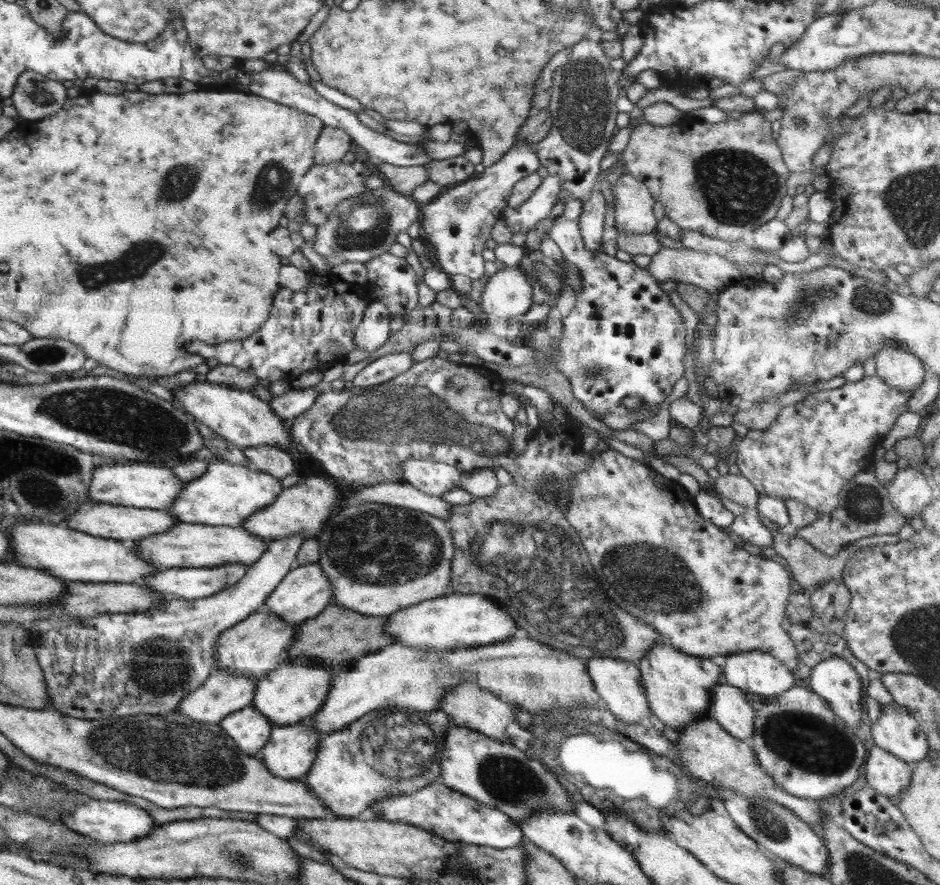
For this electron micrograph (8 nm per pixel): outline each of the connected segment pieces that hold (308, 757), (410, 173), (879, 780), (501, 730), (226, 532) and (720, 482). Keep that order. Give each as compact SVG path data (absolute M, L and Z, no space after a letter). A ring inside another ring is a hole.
M312 720L294 725L274 725L259 756L272 774L301 780L316 760L322 738L324 735L316 731Z
M384 162L378 167L386 176L387 185L403 195L412 194L417 186L429 180L429 174L424 165L394 166Z
M874 745L868 750L868 758L861 771L870 788L890 798L907 789L913 769L912 764Z
M456 684L452 690L442 698L440 711L448 715L452 725L474 732L485 734L497 741L509 742L506 735L506 727L516 721L512 705L490 694L488 690L482 690L476 684Z
M179 522L163 533L151 534L133 542L138 543L139 554L147 558L147 562L154 562L156 566L164 568L211 567L224 563L244 563L249 566L259 560L269 545L268 540L250 534L241 525L210 526L185 522Z
M728 473L711 481L711 492L719 498L730 498L744 507L756 507L759 493L744 475Z

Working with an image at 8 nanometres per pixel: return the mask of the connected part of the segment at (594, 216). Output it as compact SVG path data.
M594 188L588 200L582 205L579 230L586 250L597 252L602 244L606 200L600 188Z

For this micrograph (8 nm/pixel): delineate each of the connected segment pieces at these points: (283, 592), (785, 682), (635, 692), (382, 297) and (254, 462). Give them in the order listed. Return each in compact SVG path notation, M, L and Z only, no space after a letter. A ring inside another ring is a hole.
M317 562L290 569L264 601L261 610L283 618L288 624L299 624L320 614L333 602L331 582Z
M749 650L743 653L729 653L726 655L726 662L722 667L722 681L737 689L758 695L764 700L773 699L778 694L782 694L800 684L795 669L780 662L769 652Z
M591 658L587 659L587 673L594 683L596 693L600 699L604 700L604 705L610 710L617 720L626 724L648 724L650 713L650 703L644 684L641 680L636 661L625 661L615 658Z
M390 252L380 254L364 263L367 270L368 285L374 292L372 300L383 302L387 309L394 314L409 313L418 306L417 274L406 263L405 258L398 258Z
M258 445L242 448L242 452L255 470L271 474L280 480L296 471L294 458L281 448Z

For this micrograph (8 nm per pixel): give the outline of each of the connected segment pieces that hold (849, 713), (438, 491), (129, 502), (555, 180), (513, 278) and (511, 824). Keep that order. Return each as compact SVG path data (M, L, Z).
M832 656L812 668L809 687L828 702L846 727L857 729L862 718L862 684L856 669L843 658Z
M429 458L408 459L401 466L402 482L430 495L441 496L458 488L460 475L464 473L456 467Z
M136 462L136 464L100 466L100 470L96 470L93 476L89 493L99 503L139 509L167 509L184 488L186 488L186 483L182 482L171 468Z
M548 175L534 191L534 194L520 207L506 207L504 220L512 234L527 234L536 228L536 224L550 216L550 212L558 202L561 180L556 175Z
M505 267L489 278L482 293L481 310L508 318L523 315L533 305L531 280L518 267Z
M439 778L434 779L430 785L412 791L410 794L402 793L394 797L392 795L384 797L372 803L357 818L367 820L374 819L375 816L386 821L416 826L455 843L503 849L518 845L525 838L518 824L501 810L496 810L496 808L475 801L468 795L449 789Z

